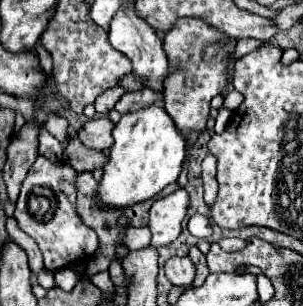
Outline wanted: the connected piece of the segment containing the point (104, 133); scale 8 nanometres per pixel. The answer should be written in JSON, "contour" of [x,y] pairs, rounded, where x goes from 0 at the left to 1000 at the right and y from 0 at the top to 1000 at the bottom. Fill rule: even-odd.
{"contour":[[[330,382],[330,389],[297,389],[277,402],[277,415],[257,428],[264,461],[317,493],[343,493],[370,480],[370,422],[376,402],[356,382]]]}

